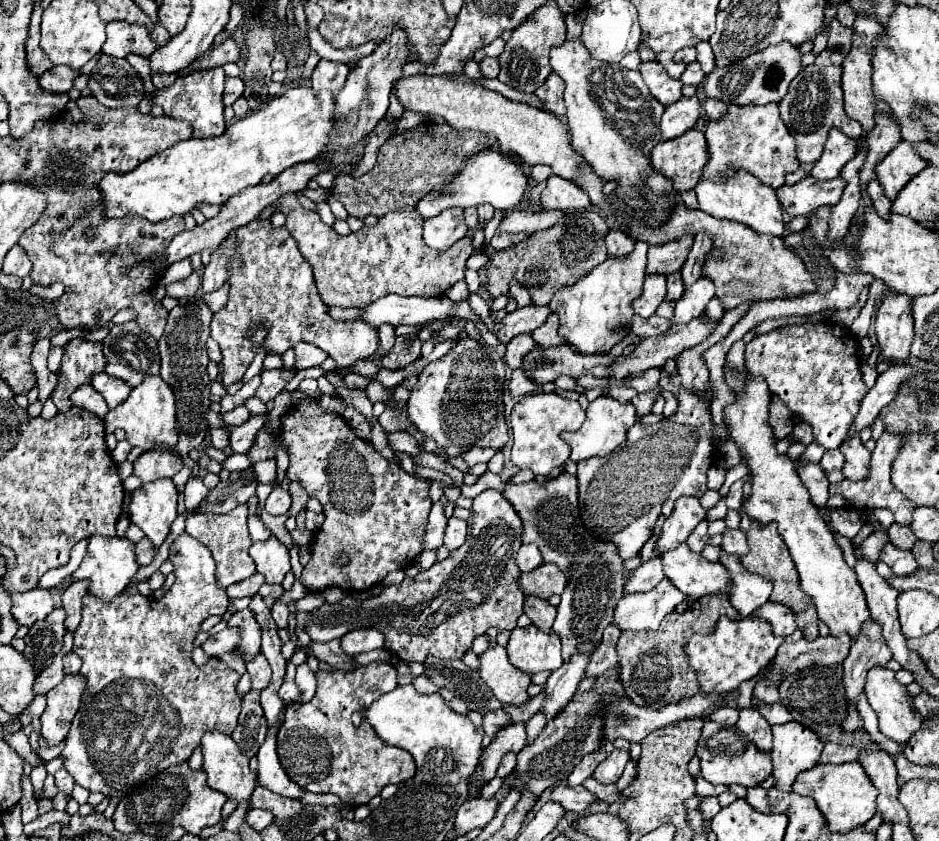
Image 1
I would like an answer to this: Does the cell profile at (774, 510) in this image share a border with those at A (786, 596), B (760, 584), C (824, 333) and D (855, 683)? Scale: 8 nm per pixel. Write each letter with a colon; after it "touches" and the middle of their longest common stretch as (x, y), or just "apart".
A: touches (790, 556)
B: apart
C: touches (763, 379)
D: touches (861, 628)

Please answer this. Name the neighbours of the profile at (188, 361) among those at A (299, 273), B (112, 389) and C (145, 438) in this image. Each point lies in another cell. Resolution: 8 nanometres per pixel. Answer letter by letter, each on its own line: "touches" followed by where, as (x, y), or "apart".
A: touches (209, 324)
B: apart
C: touches (176, 406)

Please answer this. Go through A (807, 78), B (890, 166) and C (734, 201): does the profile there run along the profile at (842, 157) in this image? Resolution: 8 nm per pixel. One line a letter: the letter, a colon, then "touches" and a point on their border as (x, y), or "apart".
A: touches (827, 136)
B: apart
C: apart

